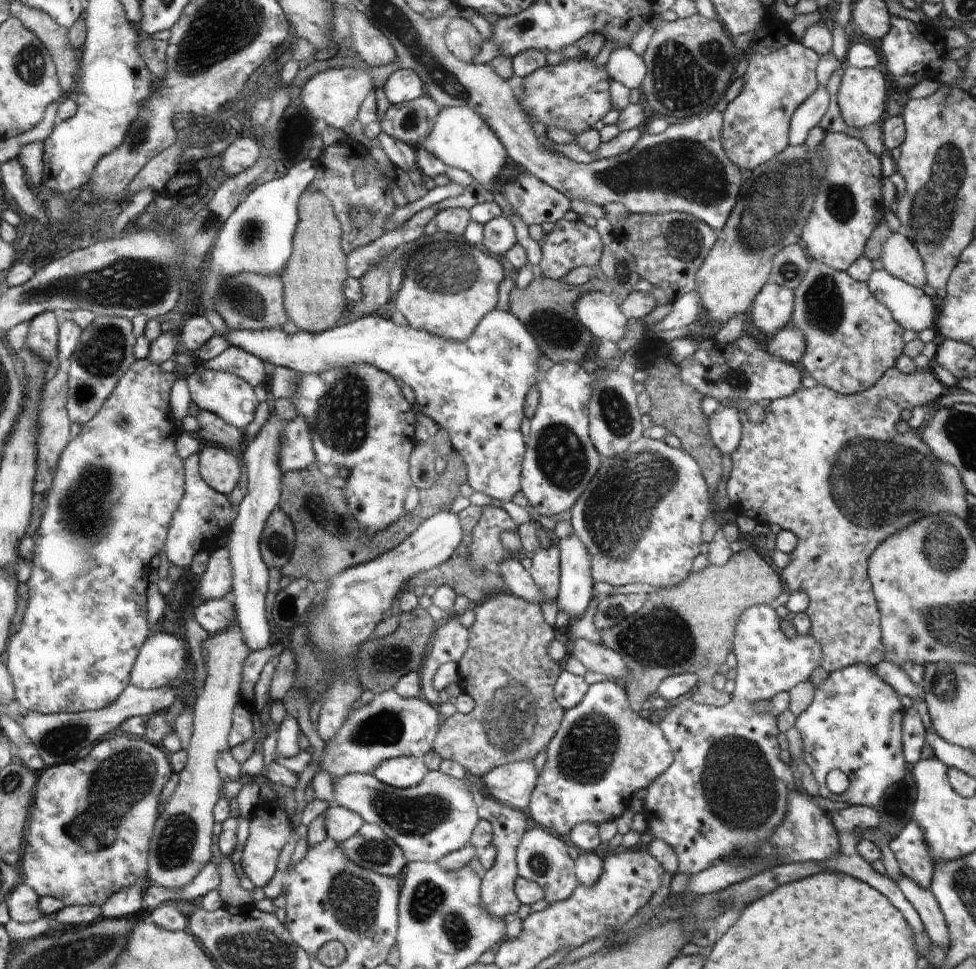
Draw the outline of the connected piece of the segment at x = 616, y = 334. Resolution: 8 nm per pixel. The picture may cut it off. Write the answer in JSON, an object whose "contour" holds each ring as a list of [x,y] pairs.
{"contour":[[[600,291],[586,292],[576,300],[576,316],[595,341],[618,342],[626,334],[628,317],[612,296]]]}

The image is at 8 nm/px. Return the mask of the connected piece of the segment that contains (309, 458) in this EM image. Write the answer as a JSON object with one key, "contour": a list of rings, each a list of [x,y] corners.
{"contour":[[[297,415],[282,428],[282,448],[278,464],[284,473],[305,469],[312,462],[316,462],[316,456],[310,440],[310,430],[306,420]]]}

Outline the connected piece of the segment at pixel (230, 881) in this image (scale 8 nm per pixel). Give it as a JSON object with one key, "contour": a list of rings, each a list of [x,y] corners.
{"contour":[[[214,843],[212,850],[214,850],[214,856],[212,856],[212,861],[215,862],[220,870],[222,876],[222,884],[220,888],[217,888],[222,892],[222,898],[227,905],[232,905],[236,907],[246,906],[252,902],[252,897],[248,890],[244,890],[240,883],[240,879],[234,870],[230,858],[224,857],[219,848],[218,843]]]}

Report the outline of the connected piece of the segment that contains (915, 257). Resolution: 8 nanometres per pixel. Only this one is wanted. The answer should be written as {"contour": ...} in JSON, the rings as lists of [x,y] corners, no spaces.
{"contour":[[[892,233],[880,248],[880,262],[884,270],[900,280],[918,288],[926,284],[926,269],[923,256],[910,238],[900,233]]]}

